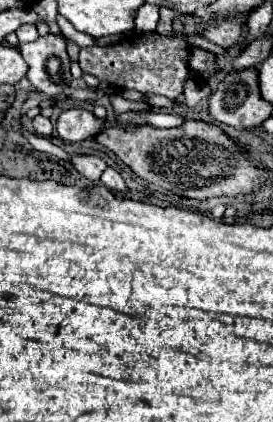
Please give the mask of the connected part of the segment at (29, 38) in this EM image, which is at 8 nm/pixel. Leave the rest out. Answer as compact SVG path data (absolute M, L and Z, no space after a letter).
M24 24L16 30L16 36L18 36L20 42L34 42L38 38L38 30L32 24Z

